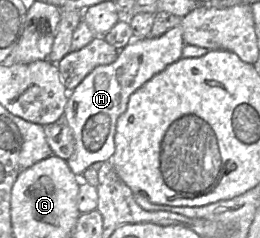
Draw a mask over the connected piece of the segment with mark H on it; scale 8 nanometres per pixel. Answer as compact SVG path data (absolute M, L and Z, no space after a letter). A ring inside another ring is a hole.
M180 25L156 38L133 39L119 50L113 63L97 66L69 92L63 120L73 133L75 150L67 164L77 177L95 162L111 161L117 120L127 109L130 96L154 75L178 61L184 46Z

